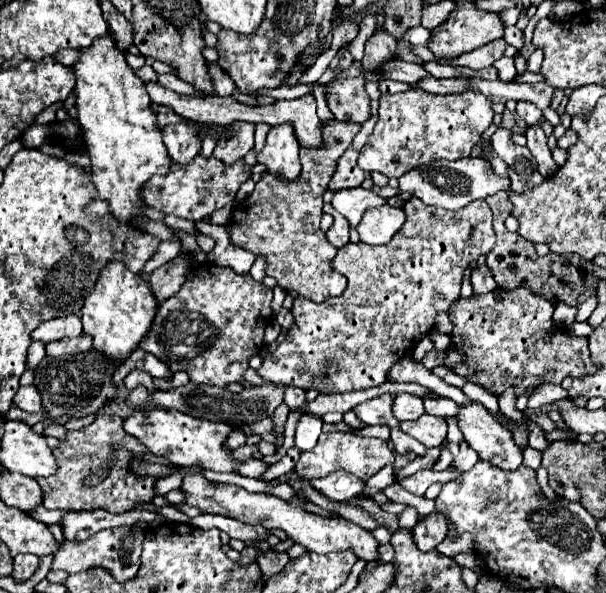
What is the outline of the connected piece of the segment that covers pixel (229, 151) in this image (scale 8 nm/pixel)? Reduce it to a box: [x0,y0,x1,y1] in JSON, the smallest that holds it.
[213,124,255,166]

